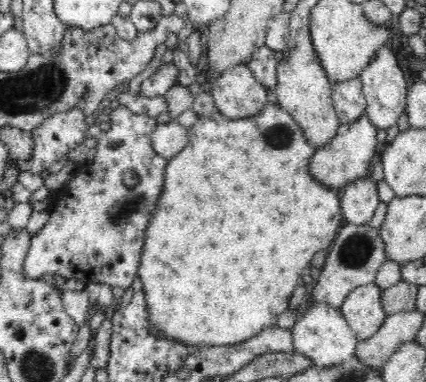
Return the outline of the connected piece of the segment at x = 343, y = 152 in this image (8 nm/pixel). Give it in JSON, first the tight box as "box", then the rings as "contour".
{"box":[309,115,380,189],"contour":[[[365,115],[352,123],[340,124],[336,135],[326,145],[317,148],[309,159],[312,178],[330,189],[342,189],[352,181],[369,176],[370,167],[380,153],[376,132],[376,126]]]}

